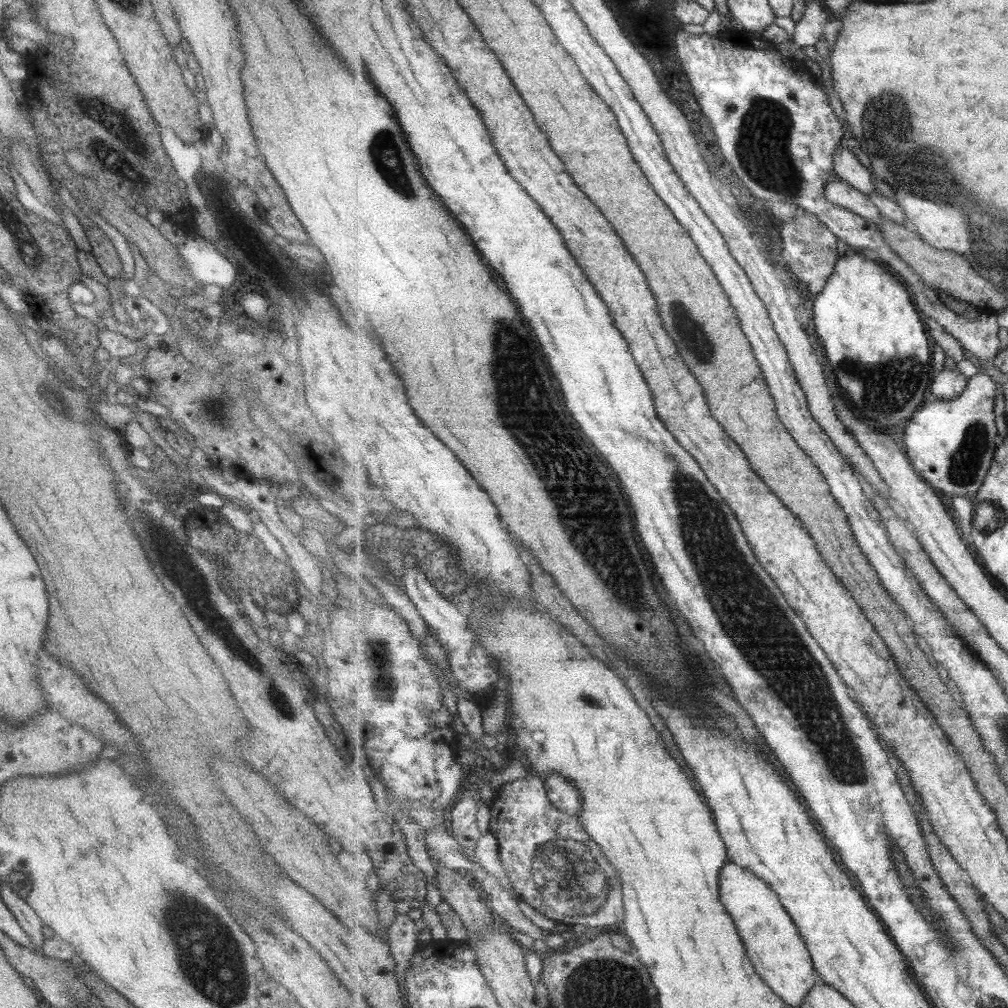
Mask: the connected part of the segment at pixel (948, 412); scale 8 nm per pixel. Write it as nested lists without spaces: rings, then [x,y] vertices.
[[[981,368],[969,378],[968,388],[961,397],[951,401],[933,399],[931,404],[925,404],[915,418],[909,422],[907,434],[905,434],[905,451],[913,467],[924,476],[929,484],[945,492],[945,496],[976,497],[981,490],[986,476],[993,467],[998,446],[1004,441],[998,432],[995,414],[995,398],[997,398],[997,383],[989,375],[989,371]]]

